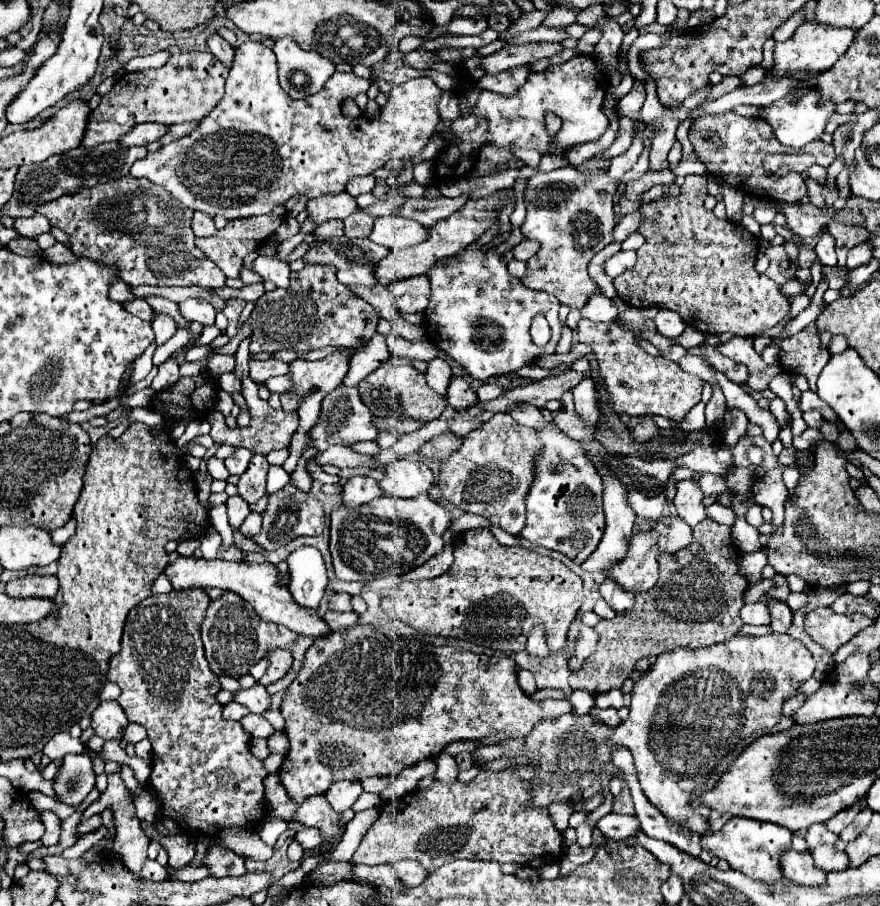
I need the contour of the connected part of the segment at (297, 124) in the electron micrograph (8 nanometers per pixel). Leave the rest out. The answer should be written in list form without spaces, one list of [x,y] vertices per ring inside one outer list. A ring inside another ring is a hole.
[[[245,42],[235,48],[235,60],[227,78],[225,96],[215,110],[211,110],[211,114],[207,114],[193,132],[161,146],[155,152],[149,152],[143,160],[137,160],[131,166],[131,176],[147,178],[157,186],[163,186],[179,204],[191,210],[199,210],[211,218],[221,214],[227,220],[267,214],[295,194],[315,198],[329,192],[343,192],[351,176],[367,176],[385,166],[391,158],[403,160],[405,156],[419,154],[427,140],[435,134],[439,122],[437,102],[441,98],[441,90],[429,78],[413,78],[395,86],[389,106],[381,110],[379,120],[343,116],[343,102],[347,98],[355,98],[357,94],[365,94],[367,90],[367,78],[359,78],[353,72],[335,72],[321,92],[307,96],[305,100],[293,100],[289,94],[283,94],[283,88],[277,82],[277,62],[273,50],[261,42]]]

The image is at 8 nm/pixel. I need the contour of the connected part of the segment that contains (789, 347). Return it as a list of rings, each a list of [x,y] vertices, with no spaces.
[[[801,330],[795,336],[781,338],[779,346],[779,366],[787,374],[803,374],[809,380],[809,388],[815,390],[815,382],[831,358],[829,348],[821,346],[819,334]]]

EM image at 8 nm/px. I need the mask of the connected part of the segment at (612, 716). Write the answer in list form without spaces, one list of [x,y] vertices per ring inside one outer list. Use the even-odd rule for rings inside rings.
[[[607,708],[607,710],[599,710],[599,718],[609,726],[609,728],[615,728],[617,724],[621,724],[621,718],[617,716],[617,710],[615,708]]]

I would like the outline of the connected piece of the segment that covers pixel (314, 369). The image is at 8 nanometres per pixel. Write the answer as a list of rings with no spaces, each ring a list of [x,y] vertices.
[[[333,354],[333,356],[327,356],[325,360],[317,360],[317,362],[293,360],[293,362],[289,364],[289,376],[291,376],[293,386],[287,390],[287,394],[291,394],[291,396],[297,396],[297,398],[299,398],[299,408],[297,408],[297,412],[299,412],[301,424],[299,424],[297,432],[293,434],[291,448],[289,448],[289,450],[291,450],[291,454],[289,454],[289,458],[285,460],[285,464],[283,464],[285,472],[289,472],[289,474],[291,474],[291,472],[295,470],[295,466],[297,466],[297,460],[301,458],[301,454],[311,446],[309,430],[311,430],[313,426],[317,426],[319,416],[323,414],[321,402],[323,402],[323,398],[325,398],[331,390],[335,390],[335,388],[343,382],[343,378],[345,378],[347,370],[349,370],[349,358],[347,358],[347,356],[343,356],[343,354]]]

